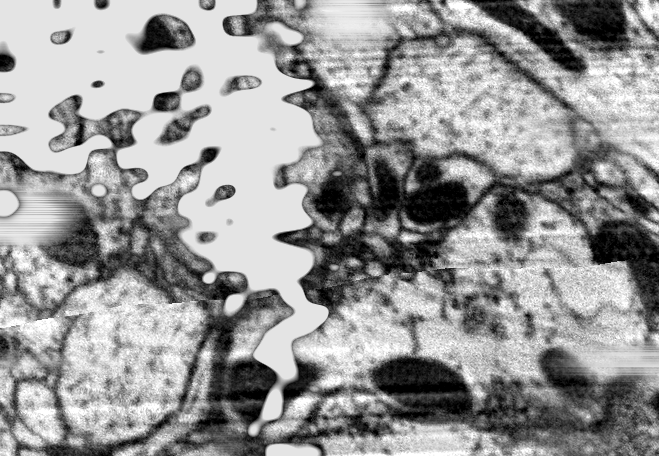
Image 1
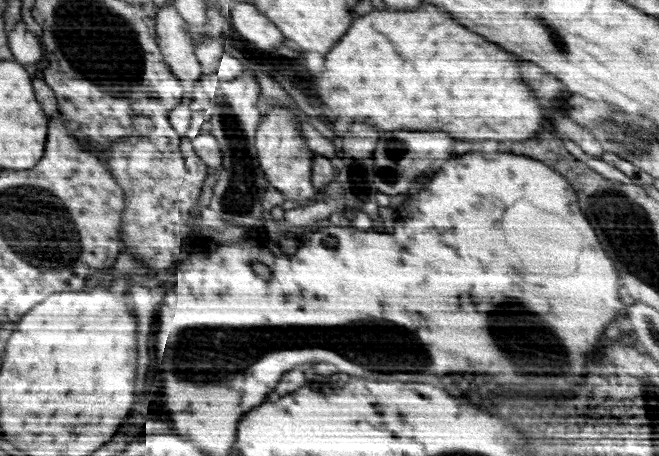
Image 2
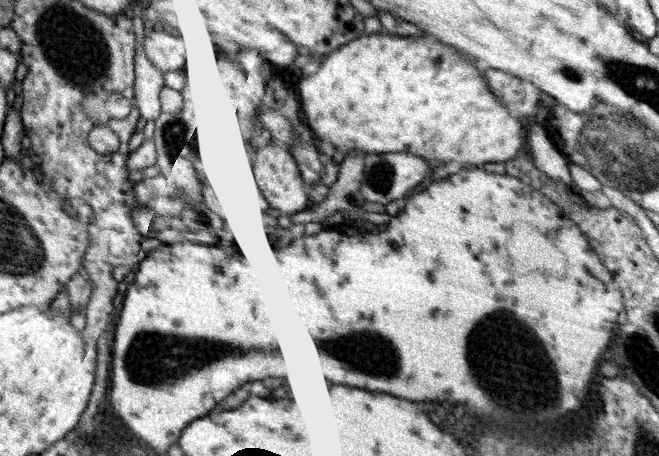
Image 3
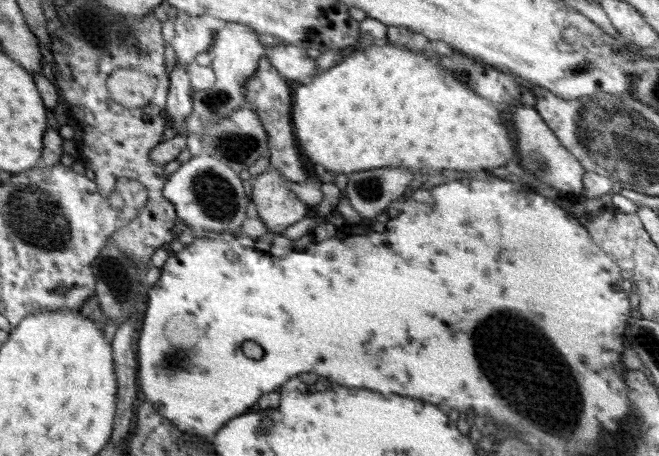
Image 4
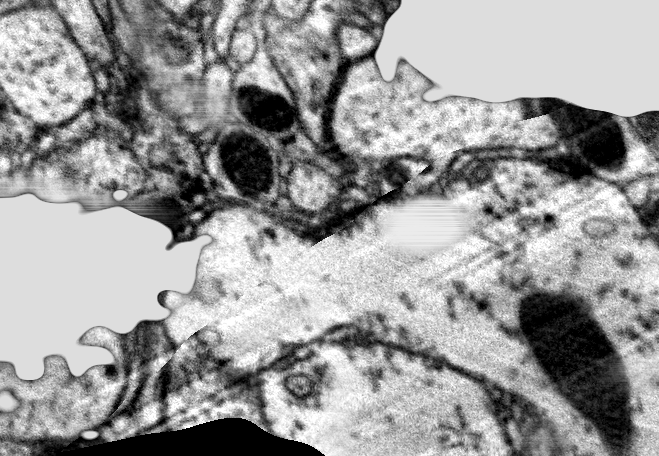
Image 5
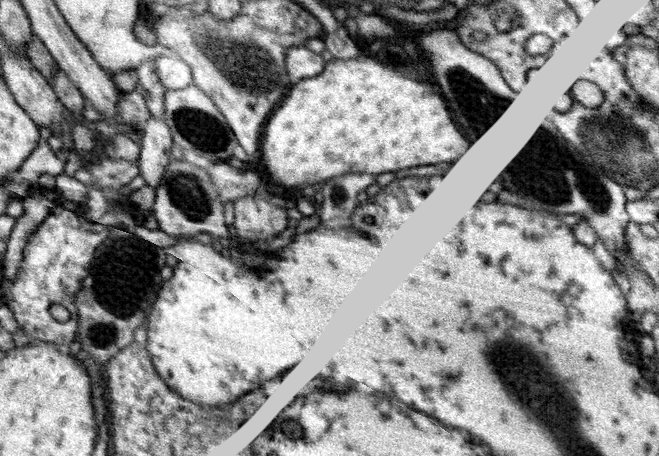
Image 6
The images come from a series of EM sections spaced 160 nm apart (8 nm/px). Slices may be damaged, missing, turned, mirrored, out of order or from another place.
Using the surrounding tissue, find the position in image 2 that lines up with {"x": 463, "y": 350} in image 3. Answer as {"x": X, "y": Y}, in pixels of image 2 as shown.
{"x": 477, "y": 337}

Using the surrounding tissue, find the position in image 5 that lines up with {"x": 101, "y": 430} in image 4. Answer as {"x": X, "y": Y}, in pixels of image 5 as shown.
{"x": 119, "y": 384}

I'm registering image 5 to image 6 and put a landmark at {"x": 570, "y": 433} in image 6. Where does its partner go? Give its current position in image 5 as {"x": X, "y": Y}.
{"x": 607, "y": 405}

